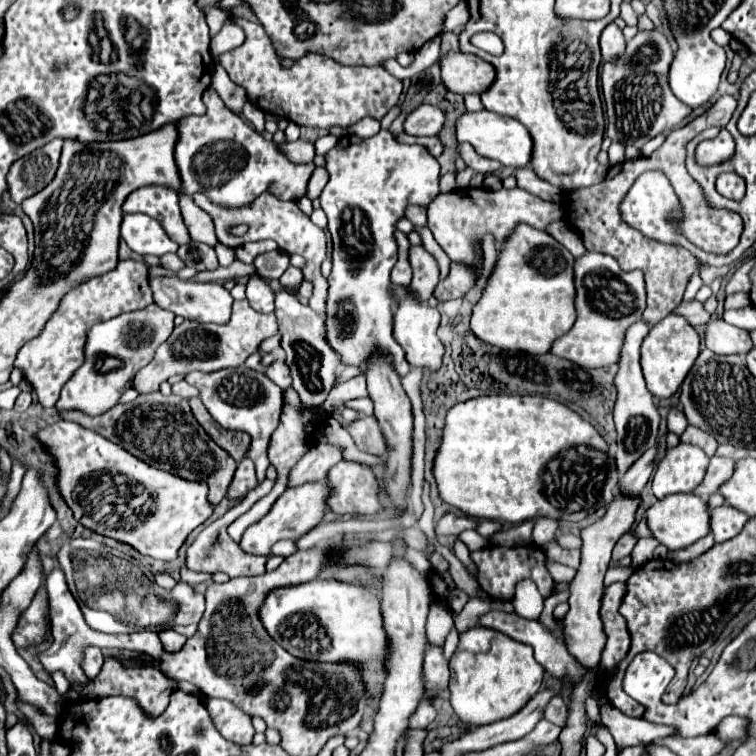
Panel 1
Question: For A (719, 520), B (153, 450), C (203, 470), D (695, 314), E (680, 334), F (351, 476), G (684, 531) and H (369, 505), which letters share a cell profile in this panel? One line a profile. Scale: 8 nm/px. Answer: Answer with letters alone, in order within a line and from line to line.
A
B C
D
E
F H
G

